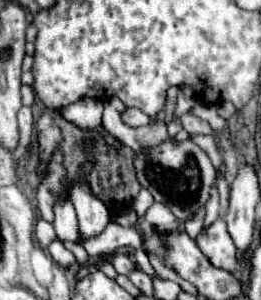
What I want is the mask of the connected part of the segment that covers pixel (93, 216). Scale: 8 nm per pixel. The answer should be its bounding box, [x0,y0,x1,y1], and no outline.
[71,181,111,239]

